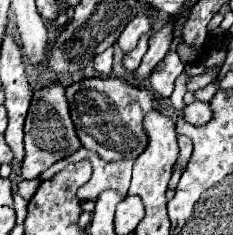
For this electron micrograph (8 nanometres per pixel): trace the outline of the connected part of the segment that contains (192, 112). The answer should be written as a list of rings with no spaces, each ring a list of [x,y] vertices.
[[[194,102],[190,106],[184,108],[184,120],[194,124],[194,126],[202,126],[210,120],[212,112],[210,112],[210,104],[206,102]]]

